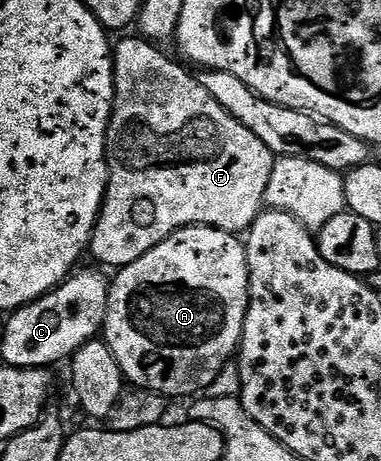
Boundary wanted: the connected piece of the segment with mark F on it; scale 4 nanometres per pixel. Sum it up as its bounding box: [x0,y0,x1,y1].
[88,37,276,269]

